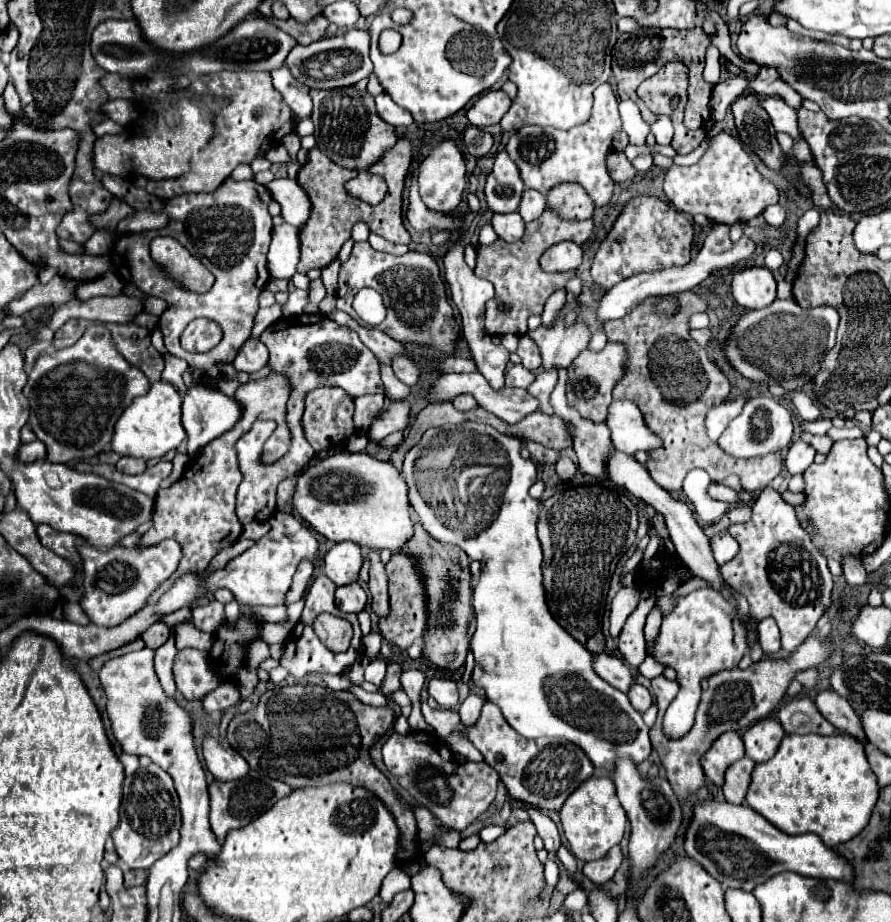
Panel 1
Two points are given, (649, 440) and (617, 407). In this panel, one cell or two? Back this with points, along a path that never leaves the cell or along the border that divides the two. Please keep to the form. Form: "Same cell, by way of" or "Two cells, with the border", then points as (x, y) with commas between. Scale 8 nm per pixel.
Same cell, by way of (645, 440)

